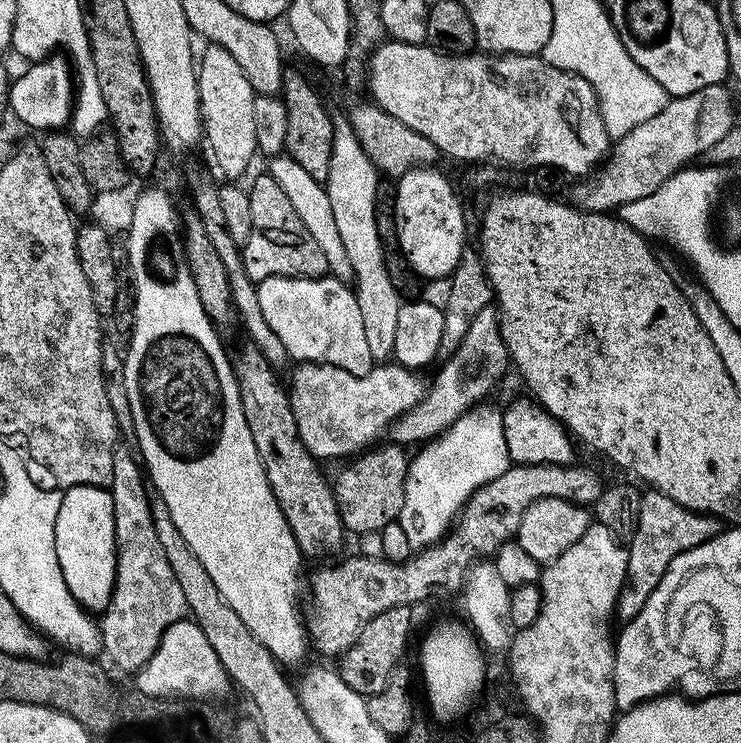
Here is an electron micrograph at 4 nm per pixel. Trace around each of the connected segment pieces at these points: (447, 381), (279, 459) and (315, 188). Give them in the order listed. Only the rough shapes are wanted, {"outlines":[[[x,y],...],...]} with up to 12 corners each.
{"outlines":[[[495,307],[476,315],[395,443],[435,440],[503,378]],[[251,342],[242,410],[301,557],[339,557],[338,502],[294,422],[289,389]],[[287,154],[267,161],[328,272],[347,284],[353,266],[323,183]]]}

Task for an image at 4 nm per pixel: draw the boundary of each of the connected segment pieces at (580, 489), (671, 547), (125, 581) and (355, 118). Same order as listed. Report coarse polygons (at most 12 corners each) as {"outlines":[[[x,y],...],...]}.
{"outlines":[[[512,464],[439,544],[312,576],[311,647],[339,658],[382,610],[459,593],[543,496],[595,505],[588,468]],[[656,489],[641,495],[617,619],[634,619],[678,554],[723,528]],[[112,449],[103,655],[139,670],[185,619],[133,449]],[[369,99],[346,118],[377,173],[431,165],[430,138]]]}

